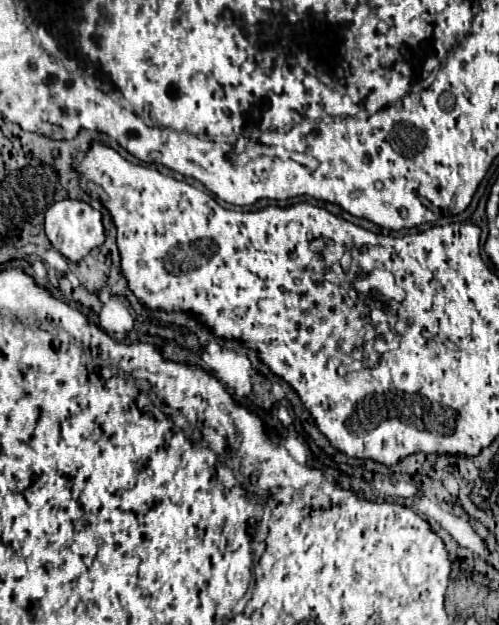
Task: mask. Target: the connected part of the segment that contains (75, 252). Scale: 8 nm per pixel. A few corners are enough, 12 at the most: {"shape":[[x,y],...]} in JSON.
{"shape":[[66,199],[46,213],[54,249],[78,263],[102,245],[102,215]]}

